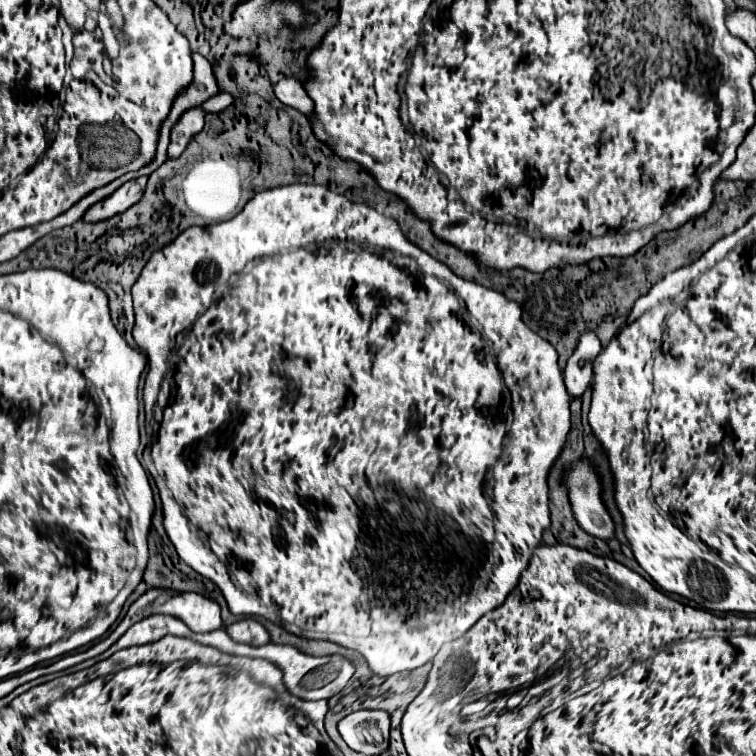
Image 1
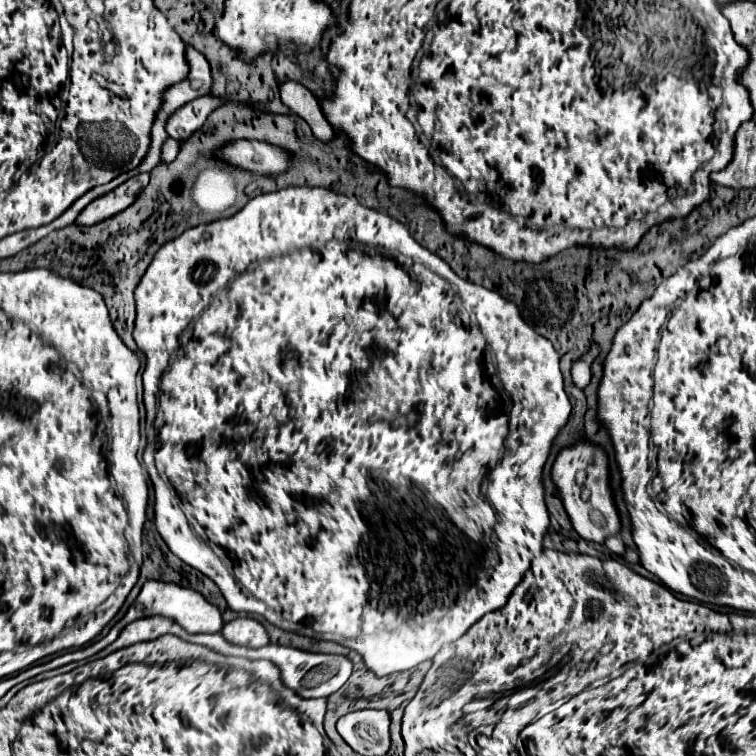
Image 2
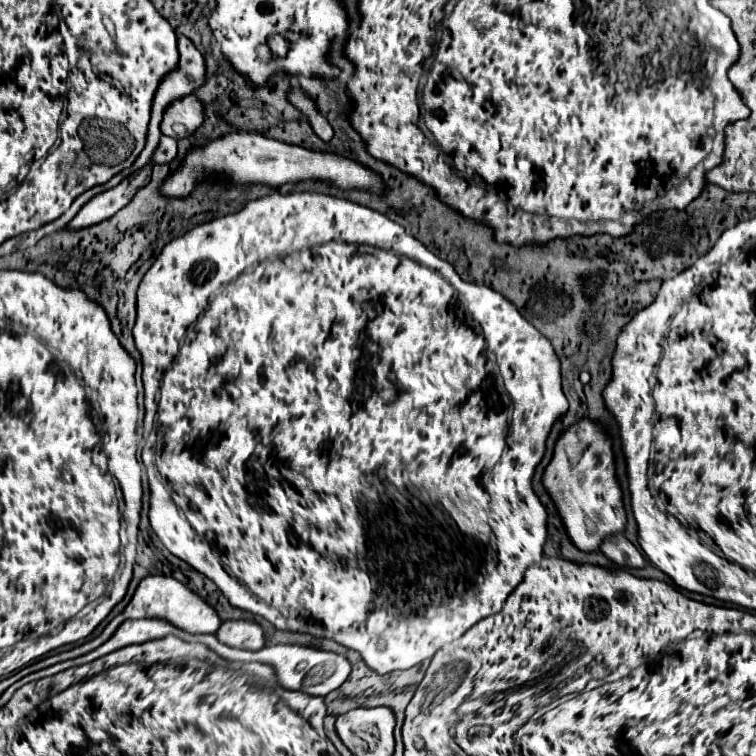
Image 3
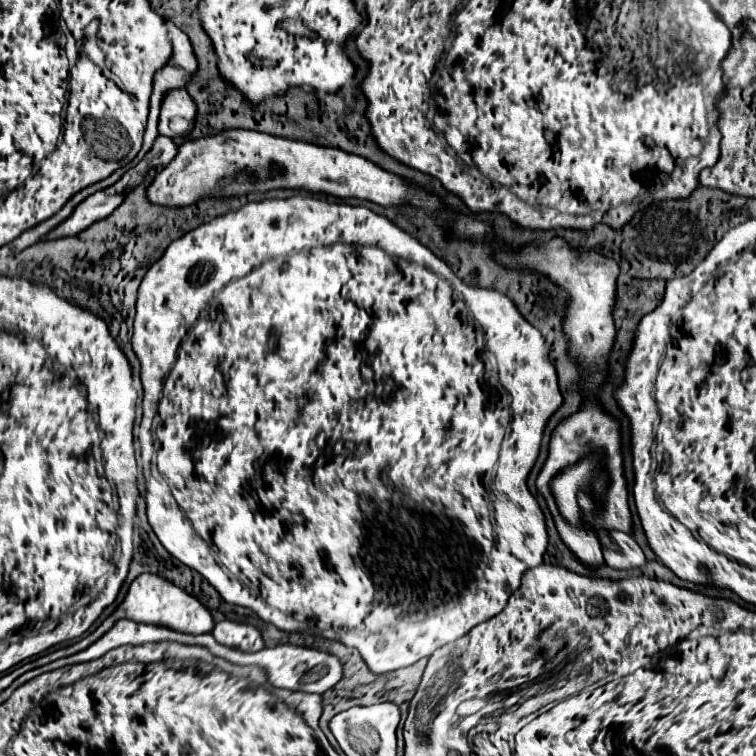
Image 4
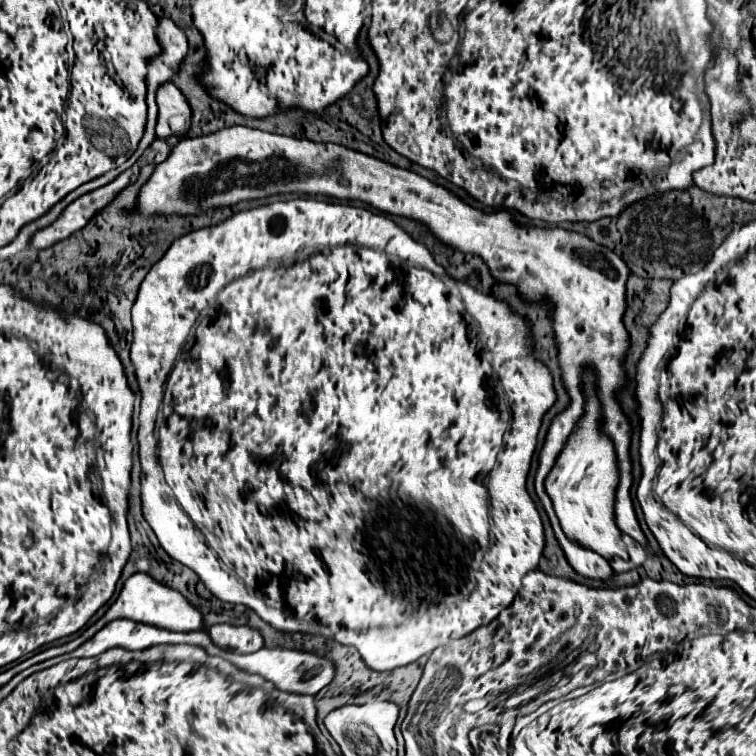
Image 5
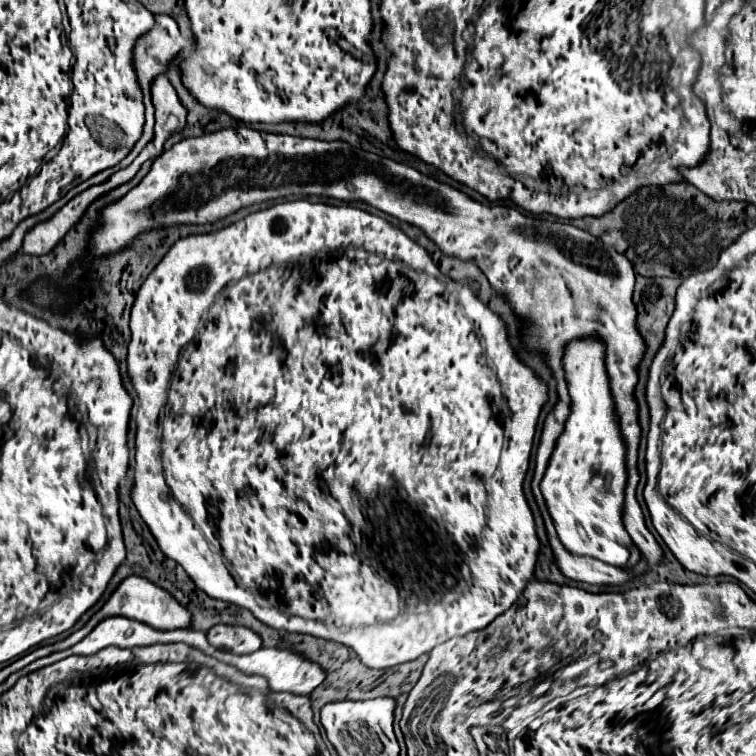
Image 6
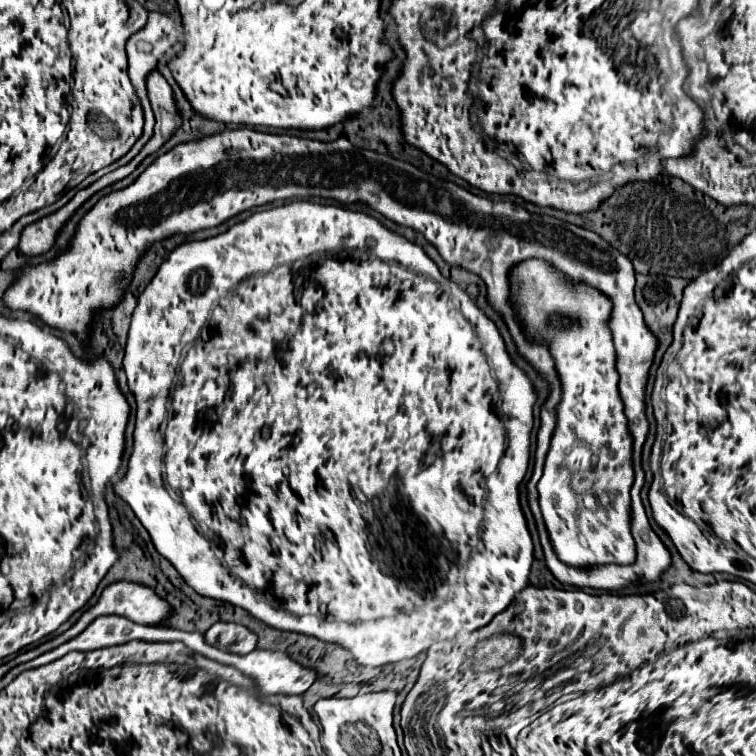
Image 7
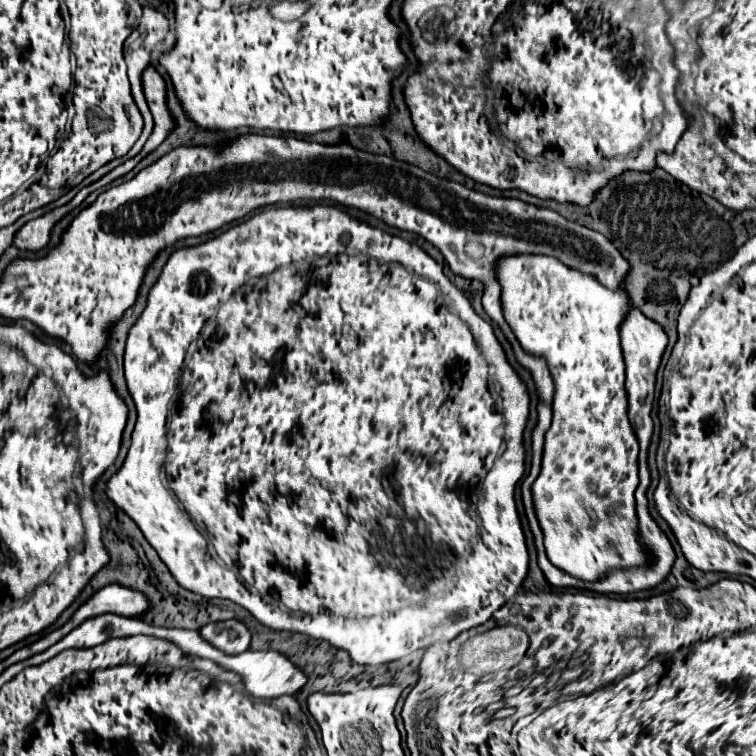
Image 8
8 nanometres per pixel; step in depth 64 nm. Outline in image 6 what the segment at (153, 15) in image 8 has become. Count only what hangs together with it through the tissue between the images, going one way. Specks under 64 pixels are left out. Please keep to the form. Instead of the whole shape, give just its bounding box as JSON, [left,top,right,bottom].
[122,14,184,168]

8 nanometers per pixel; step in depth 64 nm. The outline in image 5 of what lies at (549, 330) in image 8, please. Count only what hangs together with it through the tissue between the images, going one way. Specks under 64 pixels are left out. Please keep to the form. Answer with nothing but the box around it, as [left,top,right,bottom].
[546,372,628,560]

